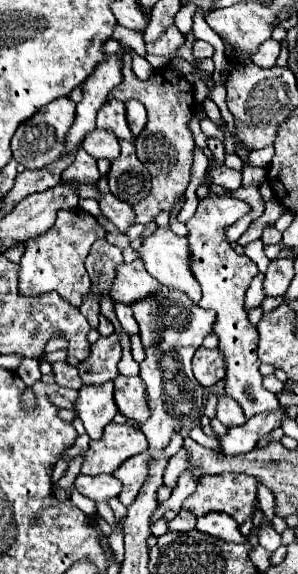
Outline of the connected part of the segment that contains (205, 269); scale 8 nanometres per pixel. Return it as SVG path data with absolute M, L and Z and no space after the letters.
M213 194L199 198L199 206L195 216L191 216L187 224L187 240L189 240L189 268L193 268L193 276L201 284L203 296L199 306L215 310L217 324L213 324L213 334L219 338L219 352L225 358L227 374L225 374L225 392L239 402L245 412L245 418L251 418L259 412L273 412L279 408L275 394L263 388L263 376L259 372L259 358L257 358L257 328L249 322L245 310L245 292L253 276L259 274L255 262L245 254L237 254L231 244L227 242L225 230L235 224L241 216L249 214L251 208L247 202L233 198L231 194Z

